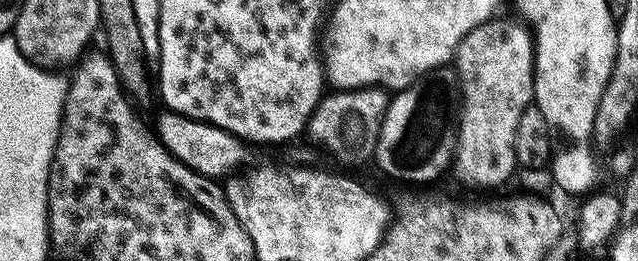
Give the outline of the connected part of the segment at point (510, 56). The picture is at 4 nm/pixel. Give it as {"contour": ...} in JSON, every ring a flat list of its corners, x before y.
{"contour":[[489,19,465,35,456,52,462,91,460,87,458,149,452,167,464,182,474,187,498,187,509,181,510,174,516,171,516,125,520,122,520,113,534,102,534,37,525,22,515,19]]}

